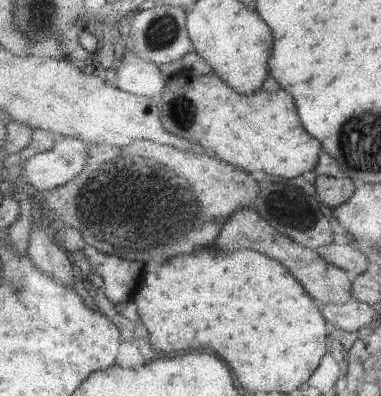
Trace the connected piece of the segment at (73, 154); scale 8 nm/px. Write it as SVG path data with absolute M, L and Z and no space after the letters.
M60 136L55 146L26 160L23 170L25 185L42 195L55 190L81 174L89 162L89 148L78 138Z

